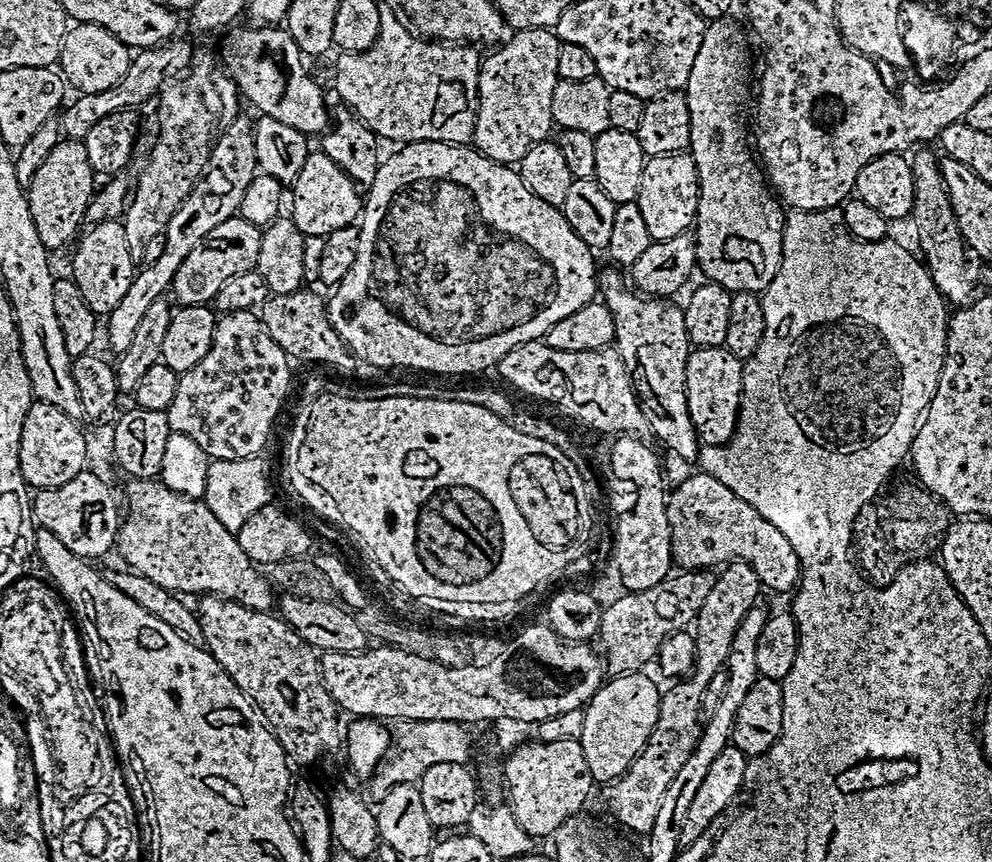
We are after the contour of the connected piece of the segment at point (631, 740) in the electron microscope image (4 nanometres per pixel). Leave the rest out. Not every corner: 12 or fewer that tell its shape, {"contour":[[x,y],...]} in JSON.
{"contour":[[611,677],[578,739],[597,785],[627,772],[656,728],[662,688]]}

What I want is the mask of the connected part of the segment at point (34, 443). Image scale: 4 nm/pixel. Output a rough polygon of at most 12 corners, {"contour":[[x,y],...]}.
{"contour":[[37,399],[18,450],[29,489],[85,471],[77,417]]}

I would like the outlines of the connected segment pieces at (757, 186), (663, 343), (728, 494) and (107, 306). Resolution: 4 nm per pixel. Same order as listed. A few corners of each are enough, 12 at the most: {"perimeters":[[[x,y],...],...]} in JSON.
{"perimeters":[[[711,21],[686,95],[696,263],[726,291],[778,274],[785,209],[744,125],[748,40]],[[598,276],[651,435],[702,445],[686,406],[684,309]],[[693,471],[667,497],[684,570],[745,560],[791,593],[786,534],[730,486]],[[119,219],[75,241],[70,276],[107,314],[130,290],[134,263]]]}

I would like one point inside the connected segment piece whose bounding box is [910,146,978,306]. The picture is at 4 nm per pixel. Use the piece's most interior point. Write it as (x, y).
(945, 254)

